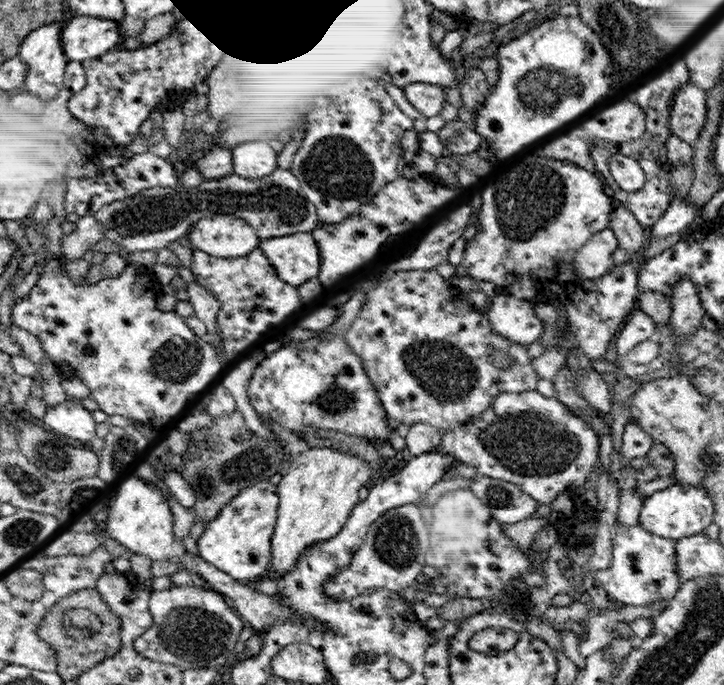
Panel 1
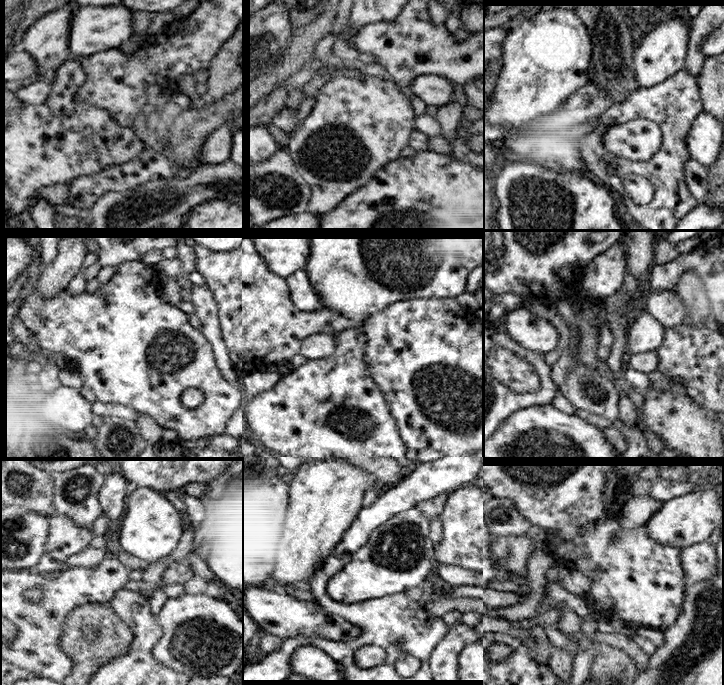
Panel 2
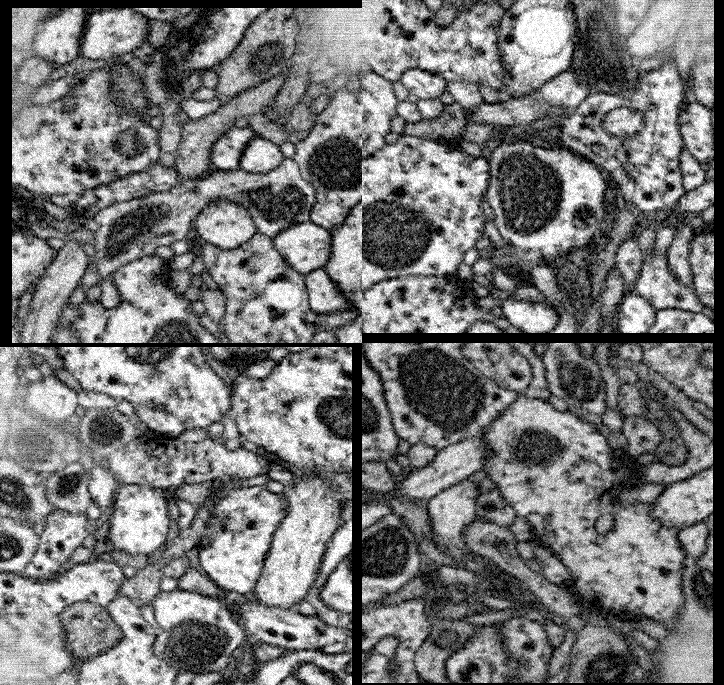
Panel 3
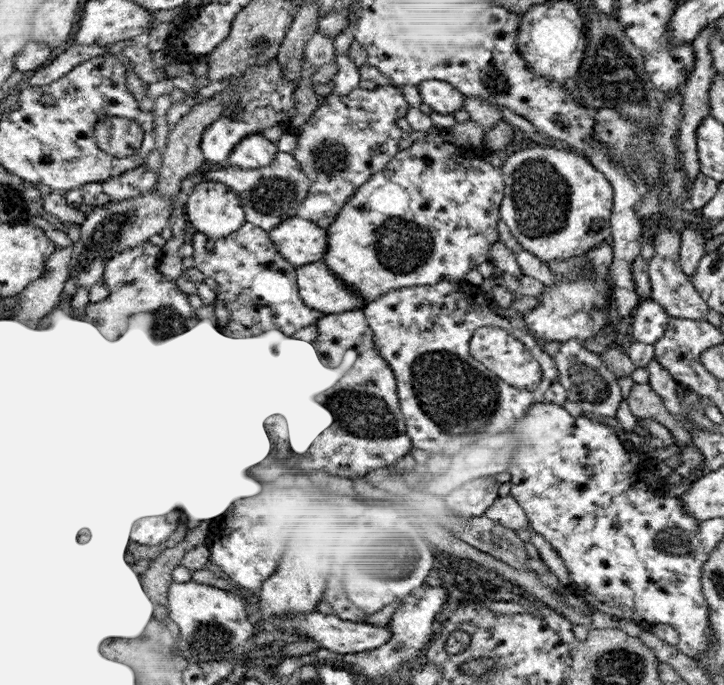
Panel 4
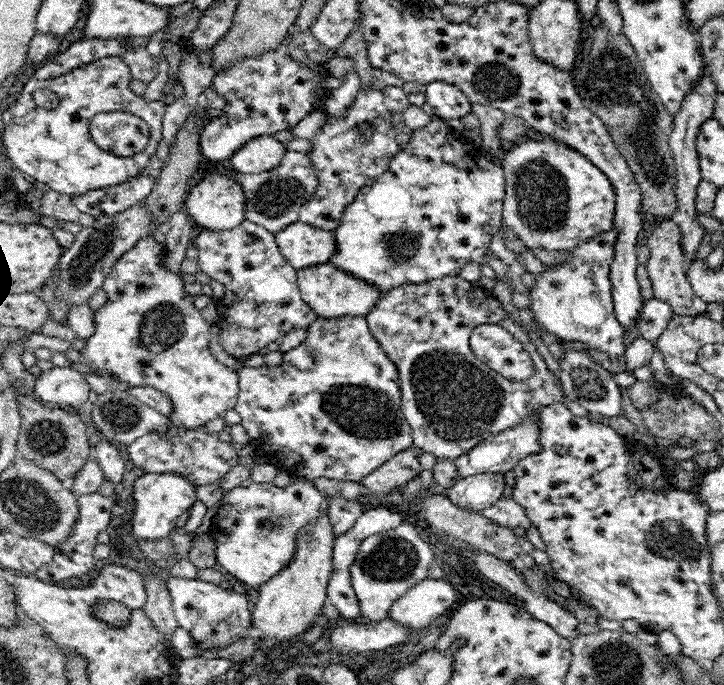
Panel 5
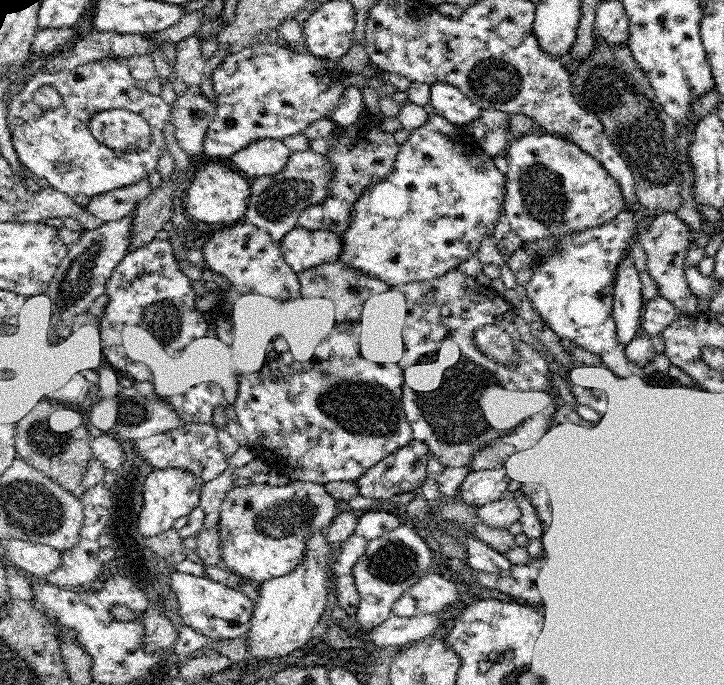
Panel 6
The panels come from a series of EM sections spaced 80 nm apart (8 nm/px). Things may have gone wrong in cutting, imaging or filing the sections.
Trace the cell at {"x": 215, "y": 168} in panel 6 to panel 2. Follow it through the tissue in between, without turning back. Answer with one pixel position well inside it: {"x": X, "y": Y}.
{"x": 219, "y": 221}

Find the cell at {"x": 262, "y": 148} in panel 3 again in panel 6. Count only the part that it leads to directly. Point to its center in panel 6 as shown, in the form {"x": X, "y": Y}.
{"x": 269, "y": 157}

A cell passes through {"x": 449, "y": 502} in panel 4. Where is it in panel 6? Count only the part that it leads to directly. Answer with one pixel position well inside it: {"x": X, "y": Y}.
{"x": 480, "y": 488}

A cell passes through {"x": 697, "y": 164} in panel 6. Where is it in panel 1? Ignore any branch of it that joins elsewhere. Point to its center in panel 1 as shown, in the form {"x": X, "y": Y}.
{"x": 687, "y": 111}

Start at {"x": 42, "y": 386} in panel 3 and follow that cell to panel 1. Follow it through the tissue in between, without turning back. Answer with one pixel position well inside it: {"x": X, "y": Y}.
{"x": 71, "y": 420}

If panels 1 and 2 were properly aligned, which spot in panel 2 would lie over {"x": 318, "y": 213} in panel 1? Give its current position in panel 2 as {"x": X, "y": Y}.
{"x": 312, "y": 195}

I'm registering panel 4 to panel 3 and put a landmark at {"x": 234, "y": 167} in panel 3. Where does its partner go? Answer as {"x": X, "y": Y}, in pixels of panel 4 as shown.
{"x": 223, "y": 159}

